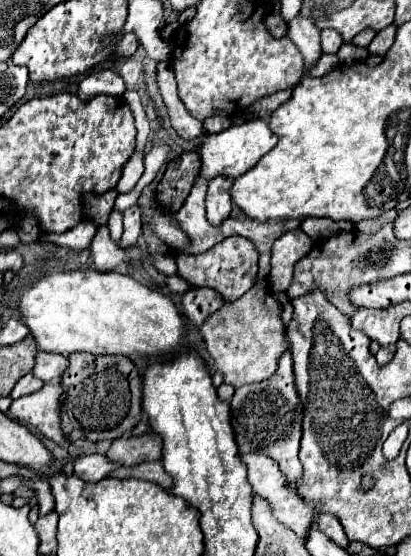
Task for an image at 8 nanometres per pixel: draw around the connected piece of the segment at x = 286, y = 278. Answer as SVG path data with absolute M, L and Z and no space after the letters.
M301 229L287 231L273 243L271 253L271 271L269 283L277 291L287 291L293 279L293 265L313 249L311 237L307 237Z

